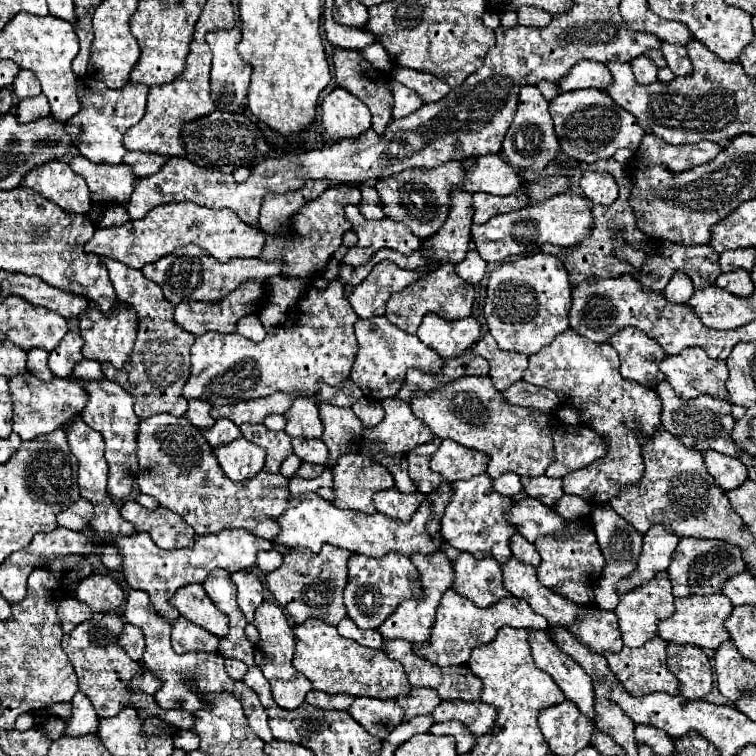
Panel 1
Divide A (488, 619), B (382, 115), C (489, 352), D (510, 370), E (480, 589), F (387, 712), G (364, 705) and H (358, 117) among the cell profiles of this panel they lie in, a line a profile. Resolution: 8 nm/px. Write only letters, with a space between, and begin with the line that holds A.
A
B
C D
E
F G
H

